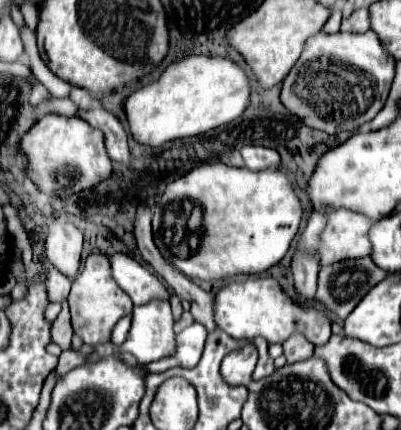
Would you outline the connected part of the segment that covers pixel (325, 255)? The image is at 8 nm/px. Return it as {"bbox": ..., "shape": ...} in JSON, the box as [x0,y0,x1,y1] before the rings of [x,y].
{"bbox":[319,207,373,263],"shape":[[[345,207],[331,211],[319,247],[321,263],[335,263],[339,259],[359,259],[371,255],[371,225],[373,221],[359,211]]]}

